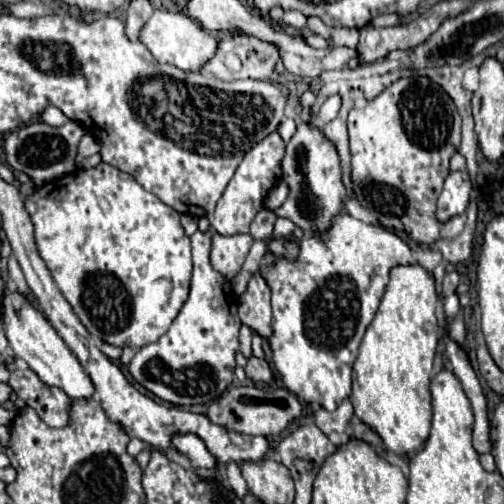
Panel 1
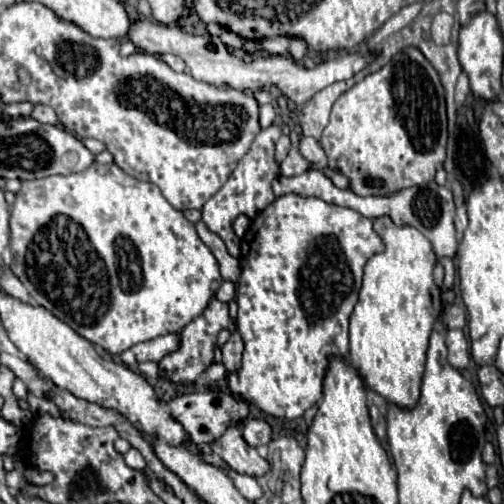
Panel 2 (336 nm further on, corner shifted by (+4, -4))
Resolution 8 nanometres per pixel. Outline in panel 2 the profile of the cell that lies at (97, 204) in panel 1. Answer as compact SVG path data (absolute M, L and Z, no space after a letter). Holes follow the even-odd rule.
M92 163L82 173L54 175L54 177L44 177L44 179L38 179L38 181L22 181L22 189L16 193L16 203L12 205L12 213L10 213L10 249L12 249L10 269L24 283L30 297L36 299L44 309L54 313L54 317L58 317L60 321L70 325L86 341L102 347L110 355L118 355L124 349L136 345L136 343L150 341L150 339L156 339L156 337L166 335L166 333L182 331L184 325L188 325L194 317L198 317L206 309L208 301L212 299L212 295L218 291L218 287L222 283L222 277L220 277L220 271L218 271L218 261L212 255L212 251L198 237L194 223L186 221L184 215L164 199L164 195L160 193L160 189L154 183L130 177L128 173L124 173L114 163L112 165ZM78 229L80 229L80 233L82 231L86 233L86 239L90 243L90 247L86 247L88 251L84 251L84 247L82 247L82 251L76 251L76 247L74 247L76 239L80 241Z

